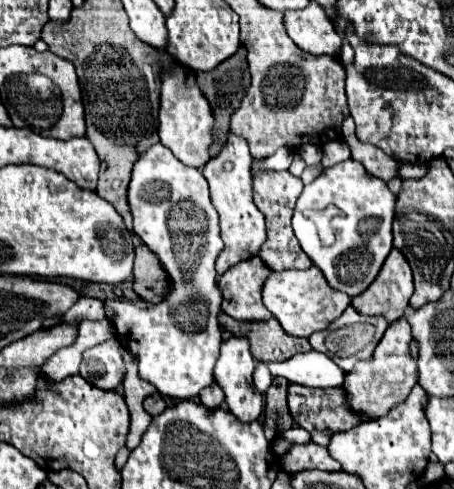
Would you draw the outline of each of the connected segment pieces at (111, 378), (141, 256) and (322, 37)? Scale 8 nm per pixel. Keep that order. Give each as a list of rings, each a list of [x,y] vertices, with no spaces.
[[[117,337],[103,341],[83,353],[83,363],[79,367],[81,377],[87,379],[93,387],[103,391],[115,391],[125,377],[125,359],[123,347]]]
[[[137,243],[135,247],[135,285],[137,295],[147,303],[161,303],[169,293],[171,281],[165,273],[159,257],[149,251],[145,243]]]
[[[309,1],[305,9],[285,11],[285,29],[297,47],[311,55],[337,55],[341,37],[333,31],[333,25],[317,1]]]

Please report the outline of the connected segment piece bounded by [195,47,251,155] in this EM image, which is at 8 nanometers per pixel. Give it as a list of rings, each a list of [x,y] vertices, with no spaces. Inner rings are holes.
[[[239,47],[239,51],[225,59],[223,63],[219,63],[215,69],[211,71],[195,71],[195,79],[197,79],[197,85],[201,89],[201,93],[207,97],[209,105],[211,105],[211,111],[213,111],[213,117],[215,117],[215,127],[213,127],[213,145],[209,147],[209,153],[211,155],[217,155],[217,151],[223,147],[225,143],[225,137],[229,133],[229,119],[233,115],[233,111],[239,107],[241,99],[245,97],[245,91],[249,89],[249,83],[251,83],[251,75],[249,75],[249,67],[247,67],[247,51],[243,47]]]

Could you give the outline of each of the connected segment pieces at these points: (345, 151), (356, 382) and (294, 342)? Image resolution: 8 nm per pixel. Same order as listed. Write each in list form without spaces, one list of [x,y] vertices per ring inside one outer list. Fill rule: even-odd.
[[[338,139],[322,145],[323,157],[321,164],[324,168],[331,167],[351,158],[350,149],[343,141],[343,139]]]
[[[405,317],[393,321],[383,339],[379,341],[375,349],[375,357],[371,363],[359,363],[353,371],[347,373],[345,391],[349,391],[349,403],[353,407],[361,407],[361,411],[369,411],[369,419],[377,419],[389,409],[401,401],[407,399],[407,395],[413,389],[413,383],[417,383],[417,365],[413,363],[409,355],[409,339],[411,339],[411,325]]]
[[[219,313],[219,325],[231,335],[245,335],[251,345],[251,355],[257,361],[285,361],[293,353],[311,349],[307,339],[285,333],[277,319],[235,321],[233,317]]]

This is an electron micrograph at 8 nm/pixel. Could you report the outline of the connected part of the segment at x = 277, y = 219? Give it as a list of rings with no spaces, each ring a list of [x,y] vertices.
[[[259,171],[253,179],[253,201],[259,207],[259,211],[267,219],[267,241],[259,249],[259,257],[265,261],[267,267],[273,271],[283,269],[309,269],[313,263],[307,257],[307,253],[299,247],[297,237],[291,229],[291,215],[297,197],[303,191],[303,181],[289,171]]]

